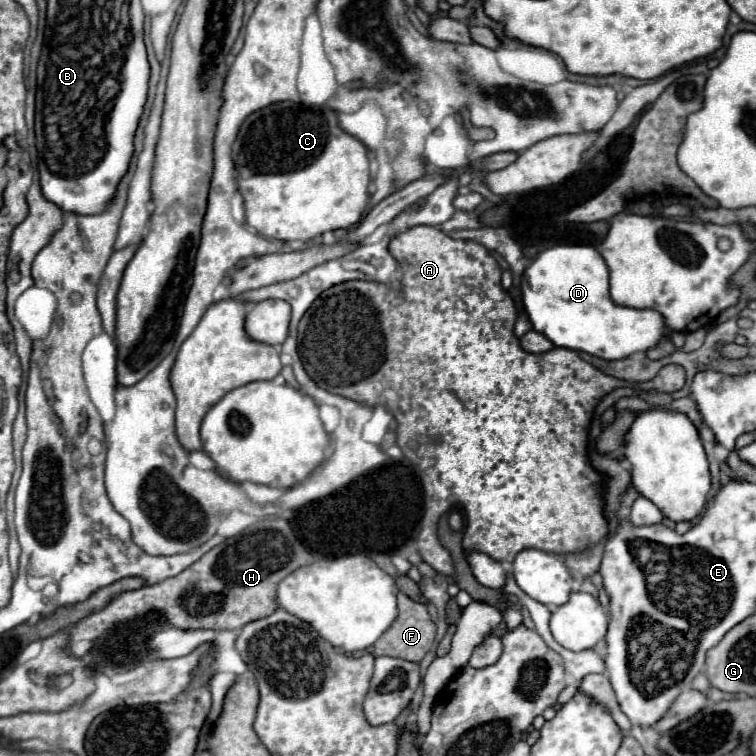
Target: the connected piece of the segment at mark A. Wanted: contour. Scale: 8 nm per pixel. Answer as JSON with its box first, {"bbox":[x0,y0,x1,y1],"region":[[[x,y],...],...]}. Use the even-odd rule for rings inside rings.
{"bbox":[298,226,626,576],"region":[[[414,226],[402,234],[396,234],[390,240],[388,246],[390,254],[398,260],[398,266],[402,270],[402,282],[400,288],[390,288],[382,282],[370,282],[370,280],[348,280],[342,284],[336,284],[328,290],[324,290],[314,304],[306,310],[302,320],[298,322],[298,356],[304,364],[304,370],[308,376],[326,392],[338,394],[350,400],[356,400],[364,406],[384,406],[390,410],[390,414],[398,422],[396,438],[398,446],[402,448],[404,456],[414,466],[422,488],[424,488],[424,516],[420,524],[418,534],[418,552],[436,572],[448,576],[454,574],[454,564],[450,558],[450,552],[440,544],[436,530],[438,530],[438,518],[450,510],[464,512],[466,528],[464,528],[464,550],[478,550],[488,554],[490,558],[502,562],[512,562],[514,556],[524,548],[538,548],[538,550],[554,550],[560,554],[568,552],[580,552],[590,544],[596,544],[608,530],[608,524],[602,516],[602,478],[600,474],[590,466],[586,458],[586,436],[588,436],[588,424],[590,416],[600,402],[604,394],[618,386],[626,386],[626,382],[616,380],[612,376],[602,374],[592,364],[584,362],[574,350],[568,348],[552,348],[544,354],[530,354],[524,352],[518,344],[518,338],[514,336],[514,324],[518,317],[512,298],[500,288],[500,266],[498,262],[488,254],[488,250],[476,242],[466,240],[452,240],[436,226]]]}

